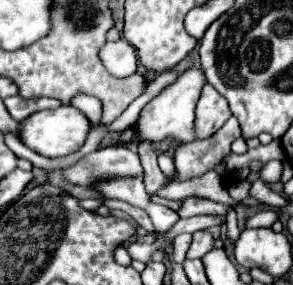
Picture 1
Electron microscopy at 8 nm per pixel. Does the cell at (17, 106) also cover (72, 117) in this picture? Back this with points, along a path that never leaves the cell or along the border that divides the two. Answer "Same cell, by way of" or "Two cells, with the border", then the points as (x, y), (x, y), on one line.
Two cells, with the border (21, 121), (23, 121), (23, 119), (29, 118), (32, 114), (35, 114), (36, 112), (40, 112), (40, 110), (59, 108), (61, 104)

